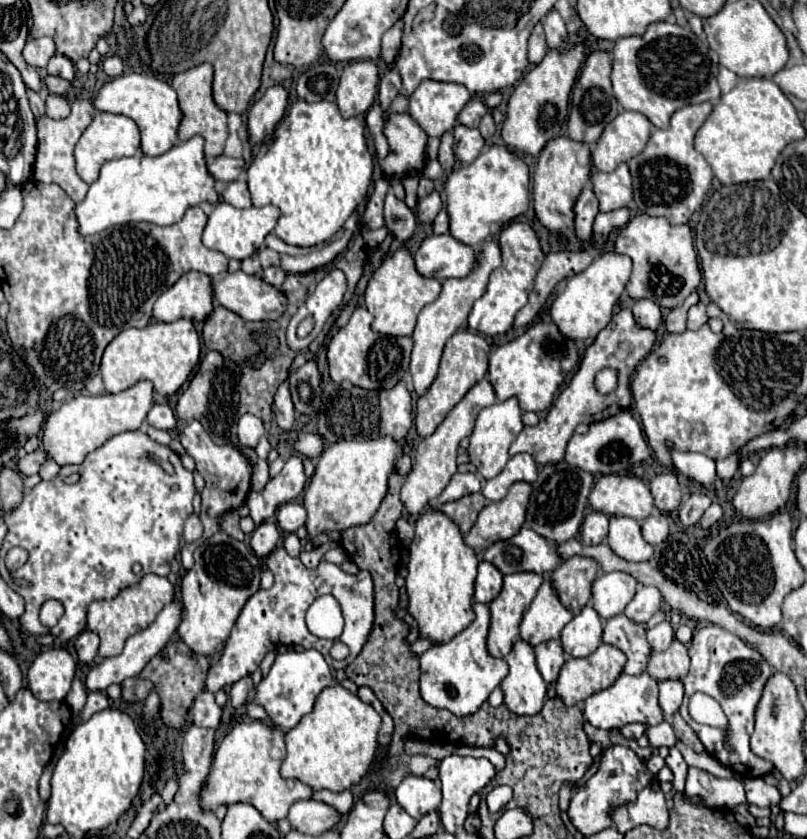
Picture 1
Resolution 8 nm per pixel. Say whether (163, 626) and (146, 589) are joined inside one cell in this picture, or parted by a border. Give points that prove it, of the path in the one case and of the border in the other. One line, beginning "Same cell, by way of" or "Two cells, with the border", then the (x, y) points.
Two cells, with the border (100, 659), (122, 653), (126, 641), (132, 635), (152, 625), (158, 613), (166, 605), (172, 603), (177, 596)

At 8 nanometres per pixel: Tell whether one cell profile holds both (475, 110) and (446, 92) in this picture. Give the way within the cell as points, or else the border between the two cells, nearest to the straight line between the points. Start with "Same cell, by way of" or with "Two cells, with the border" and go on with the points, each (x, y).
Two cells, with the border (458, 123), (457, 120), (459, 114), (462, 112), (462, 109), (464, 109), (464, 107), (473, 99), (474, 95)

